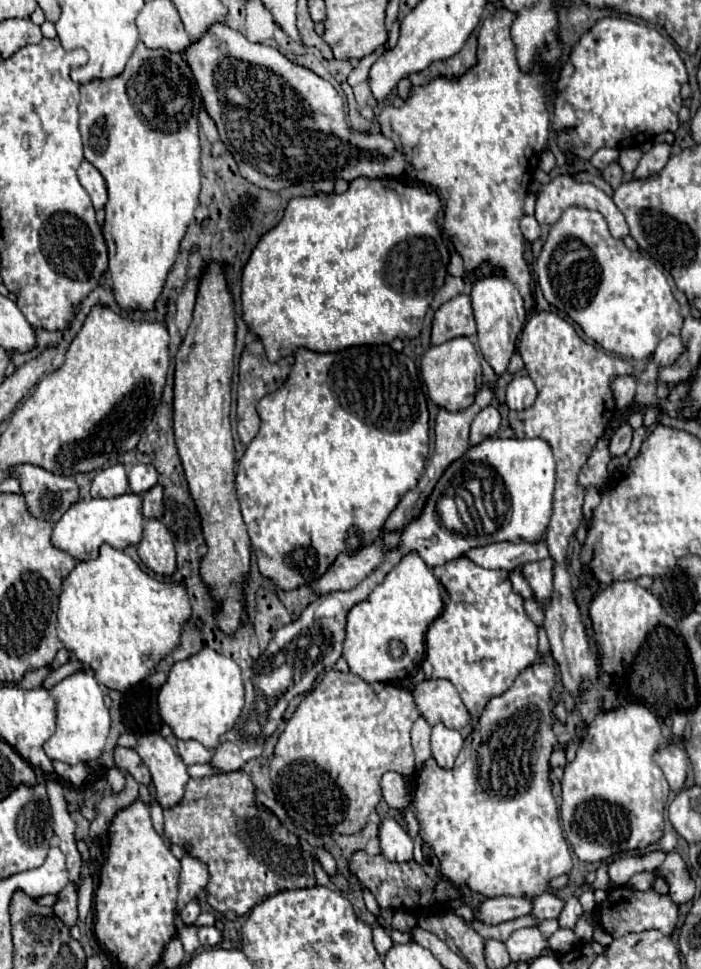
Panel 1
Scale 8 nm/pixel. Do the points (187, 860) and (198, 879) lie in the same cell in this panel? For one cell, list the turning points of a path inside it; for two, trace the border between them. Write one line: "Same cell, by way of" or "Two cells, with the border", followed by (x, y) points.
Same cell, by way of (197, 870)

